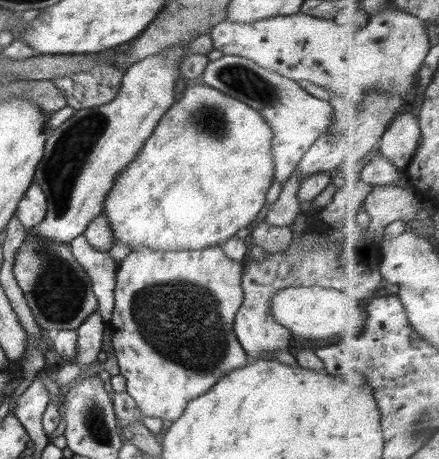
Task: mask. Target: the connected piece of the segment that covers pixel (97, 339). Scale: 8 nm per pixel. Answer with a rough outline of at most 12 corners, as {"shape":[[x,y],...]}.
{"shape":[[98,310],[76,328],[76,359],[84,368],[102,350],[104,324]]}

